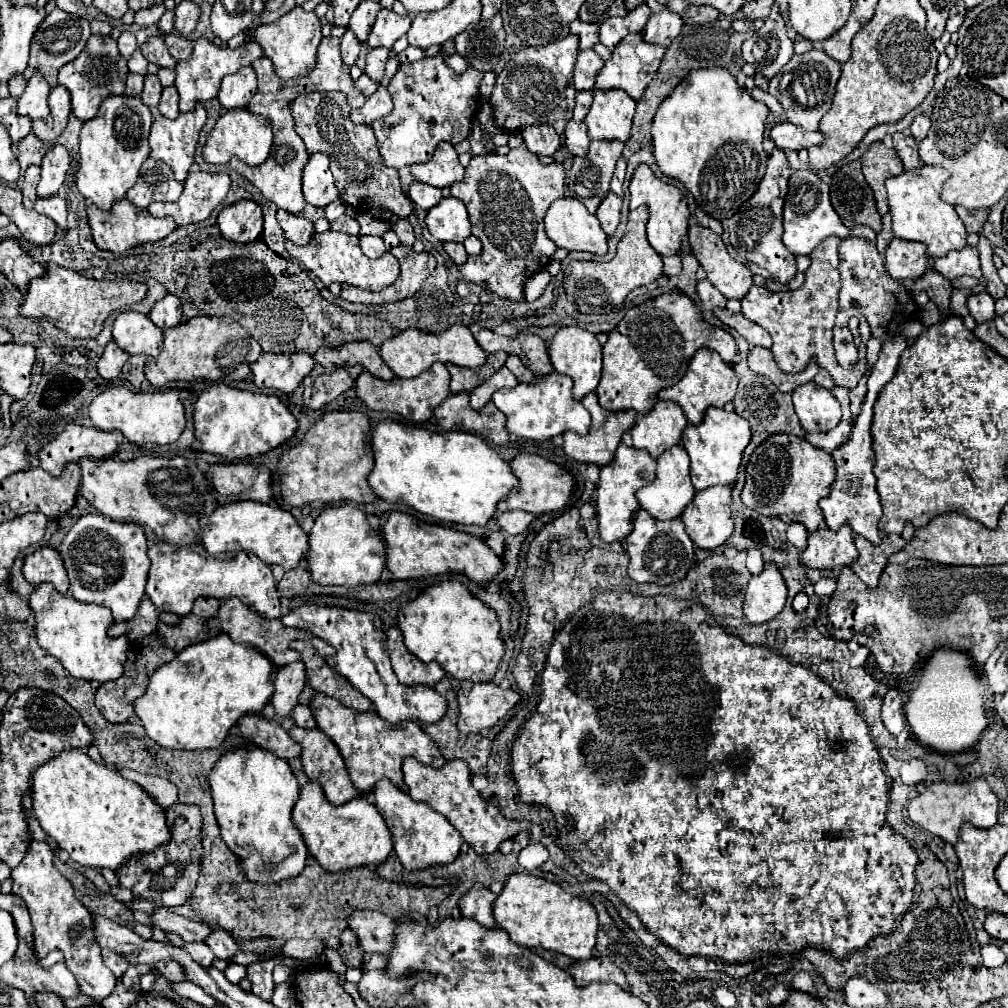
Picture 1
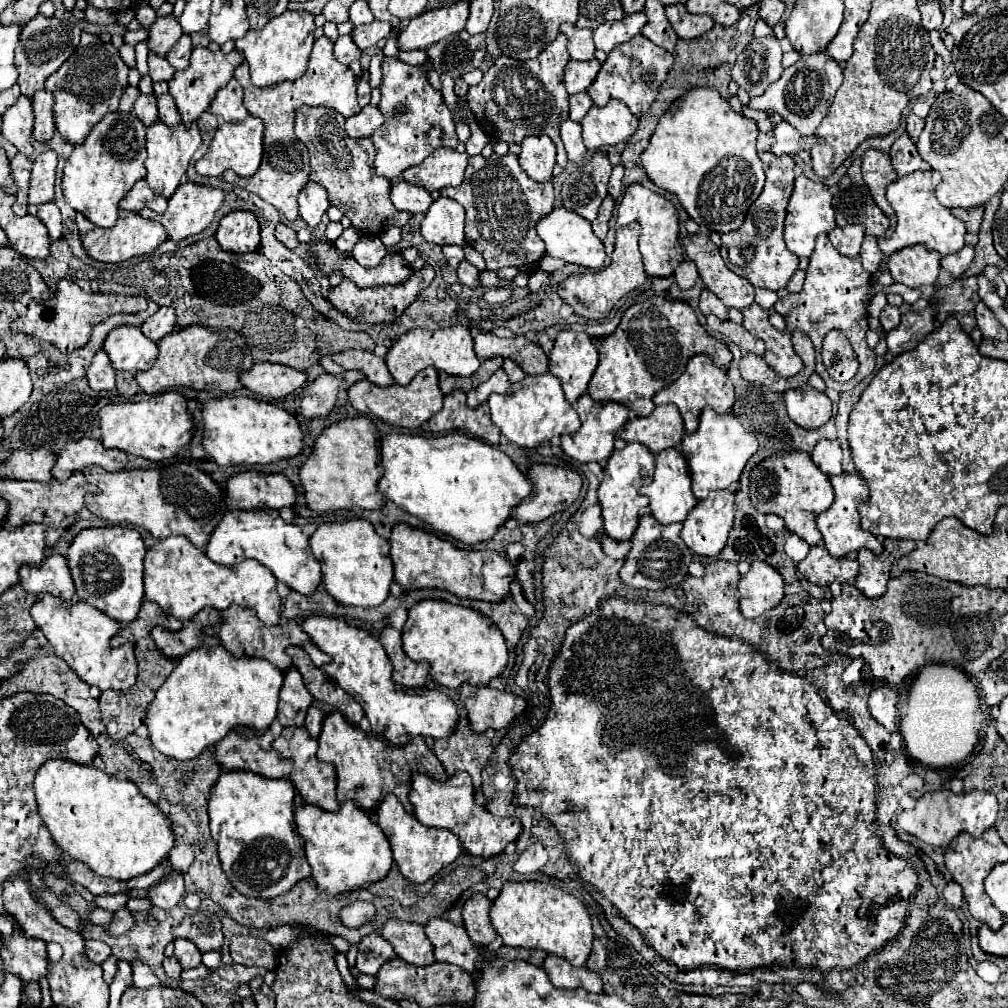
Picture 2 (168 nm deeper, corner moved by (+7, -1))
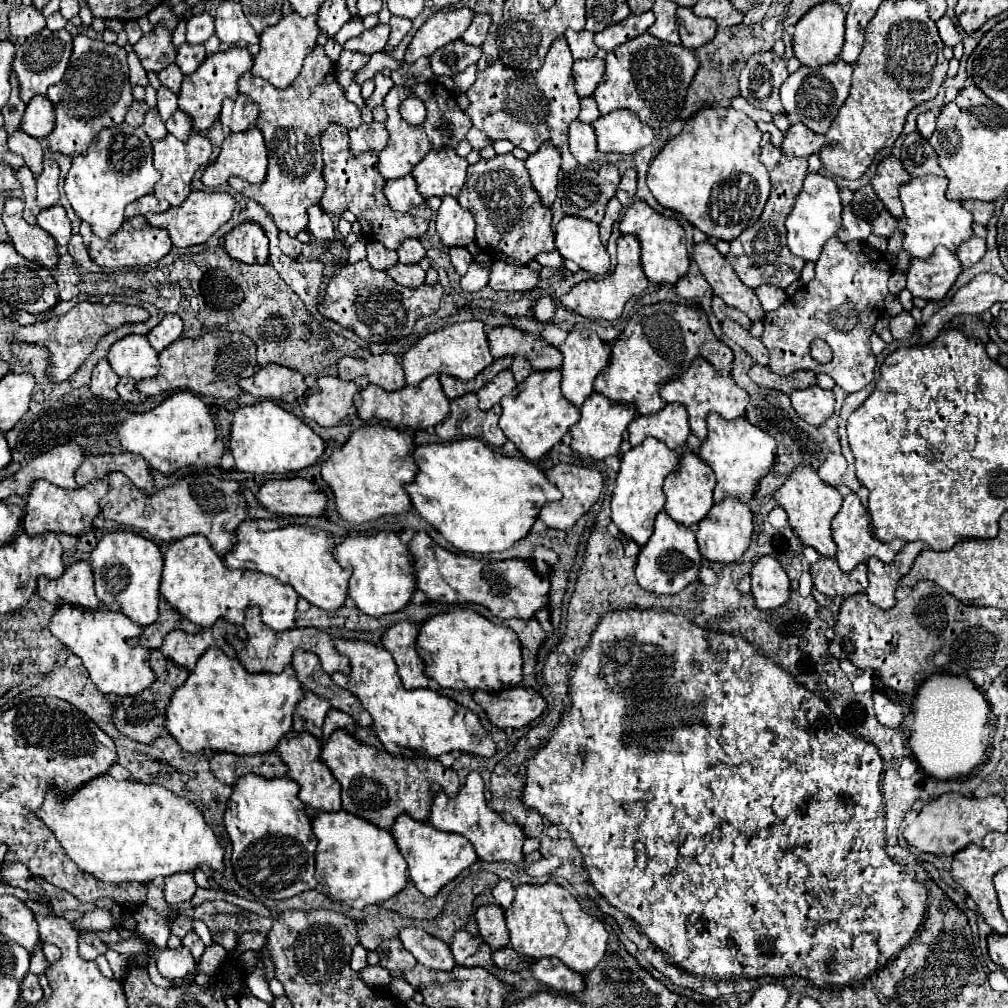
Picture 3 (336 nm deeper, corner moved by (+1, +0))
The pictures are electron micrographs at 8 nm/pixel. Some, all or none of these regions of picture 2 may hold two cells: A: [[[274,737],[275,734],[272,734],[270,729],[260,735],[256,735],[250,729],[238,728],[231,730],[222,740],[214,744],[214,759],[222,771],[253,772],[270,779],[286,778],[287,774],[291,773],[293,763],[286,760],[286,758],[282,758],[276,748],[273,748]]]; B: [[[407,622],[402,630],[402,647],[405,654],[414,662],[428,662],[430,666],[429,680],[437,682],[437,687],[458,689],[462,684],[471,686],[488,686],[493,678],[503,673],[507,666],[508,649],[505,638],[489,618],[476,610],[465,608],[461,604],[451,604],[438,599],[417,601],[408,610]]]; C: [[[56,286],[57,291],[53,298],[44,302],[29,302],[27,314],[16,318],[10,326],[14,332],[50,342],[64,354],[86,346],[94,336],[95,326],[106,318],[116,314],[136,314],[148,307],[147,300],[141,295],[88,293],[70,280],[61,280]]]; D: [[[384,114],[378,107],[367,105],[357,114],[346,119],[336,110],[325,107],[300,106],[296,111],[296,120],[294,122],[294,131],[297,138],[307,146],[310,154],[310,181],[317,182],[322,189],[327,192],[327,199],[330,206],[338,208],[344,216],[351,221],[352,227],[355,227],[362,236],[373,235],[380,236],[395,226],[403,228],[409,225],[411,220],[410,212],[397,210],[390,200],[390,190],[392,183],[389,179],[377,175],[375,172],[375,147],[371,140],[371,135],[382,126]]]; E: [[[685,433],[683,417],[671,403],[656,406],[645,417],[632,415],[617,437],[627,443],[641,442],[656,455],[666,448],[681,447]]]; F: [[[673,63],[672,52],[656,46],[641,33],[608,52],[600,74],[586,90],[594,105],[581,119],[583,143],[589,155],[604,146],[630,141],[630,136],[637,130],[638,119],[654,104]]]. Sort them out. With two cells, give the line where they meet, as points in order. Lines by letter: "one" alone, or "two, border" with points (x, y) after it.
A: one
B: one
C: one
D: two, border (346, 119), (343, 127), (350, 137), (368, 137), (370, 139)
E: one
F: two, border (594, 105), (601, 106), (611, 98), (616, 98), (638, 118)

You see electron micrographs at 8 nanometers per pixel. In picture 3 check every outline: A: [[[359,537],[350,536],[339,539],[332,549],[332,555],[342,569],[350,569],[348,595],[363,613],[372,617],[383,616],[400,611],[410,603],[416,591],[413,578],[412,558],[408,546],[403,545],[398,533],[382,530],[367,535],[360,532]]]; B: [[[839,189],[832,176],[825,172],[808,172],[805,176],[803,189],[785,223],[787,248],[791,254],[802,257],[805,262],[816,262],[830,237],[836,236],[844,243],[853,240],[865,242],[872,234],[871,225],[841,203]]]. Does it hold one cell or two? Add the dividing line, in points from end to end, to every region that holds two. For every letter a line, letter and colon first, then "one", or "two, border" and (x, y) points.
A: one
B: two, border (845, 206), (842, 209), (841, 220), (835, 231), (836, 235)

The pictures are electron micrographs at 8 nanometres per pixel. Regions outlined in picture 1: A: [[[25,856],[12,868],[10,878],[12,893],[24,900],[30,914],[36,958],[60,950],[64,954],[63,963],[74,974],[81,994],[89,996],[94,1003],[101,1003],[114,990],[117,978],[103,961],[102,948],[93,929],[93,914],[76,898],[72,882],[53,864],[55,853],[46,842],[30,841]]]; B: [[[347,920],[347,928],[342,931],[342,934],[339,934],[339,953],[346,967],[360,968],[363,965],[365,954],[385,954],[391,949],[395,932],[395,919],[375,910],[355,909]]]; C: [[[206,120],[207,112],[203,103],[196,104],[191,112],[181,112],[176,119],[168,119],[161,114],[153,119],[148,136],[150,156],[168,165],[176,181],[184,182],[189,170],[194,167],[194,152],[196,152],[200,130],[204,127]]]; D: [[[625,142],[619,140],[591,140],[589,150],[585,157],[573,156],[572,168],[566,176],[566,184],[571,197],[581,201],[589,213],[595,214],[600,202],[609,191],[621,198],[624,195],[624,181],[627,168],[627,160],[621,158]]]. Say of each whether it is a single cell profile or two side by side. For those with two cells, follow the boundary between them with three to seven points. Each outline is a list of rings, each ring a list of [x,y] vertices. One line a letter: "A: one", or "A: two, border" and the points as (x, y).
A: one
B: two, border (347, 928), (355, 934), (357, 945), (365, 953)
C: one
D: two, border (621, 158), (615, 163), (608, 186), (610, 190)

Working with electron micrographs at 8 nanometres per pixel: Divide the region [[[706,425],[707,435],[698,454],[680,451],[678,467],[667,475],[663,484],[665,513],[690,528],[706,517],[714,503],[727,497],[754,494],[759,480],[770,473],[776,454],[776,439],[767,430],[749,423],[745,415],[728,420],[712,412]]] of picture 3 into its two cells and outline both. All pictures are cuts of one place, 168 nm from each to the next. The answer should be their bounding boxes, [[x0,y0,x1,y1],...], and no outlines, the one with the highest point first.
[[698,412,776,503],[663,451,715,527]]

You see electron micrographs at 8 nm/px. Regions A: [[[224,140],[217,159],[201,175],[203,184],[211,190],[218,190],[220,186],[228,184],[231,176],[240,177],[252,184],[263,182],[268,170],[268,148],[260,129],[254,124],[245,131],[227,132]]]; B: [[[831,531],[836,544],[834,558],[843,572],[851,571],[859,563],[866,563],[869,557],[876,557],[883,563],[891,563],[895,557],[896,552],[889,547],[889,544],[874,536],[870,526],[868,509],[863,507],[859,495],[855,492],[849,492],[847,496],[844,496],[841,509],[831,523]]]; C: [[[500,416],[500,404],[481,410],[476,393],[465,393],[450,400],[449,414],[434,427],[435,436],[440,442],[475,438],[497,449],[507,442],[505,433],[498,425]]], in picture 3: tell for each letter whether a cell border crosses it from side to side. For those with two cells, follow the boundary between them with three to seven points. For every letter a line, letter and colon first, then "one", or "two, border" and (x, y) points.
A: one
B: one
C: one

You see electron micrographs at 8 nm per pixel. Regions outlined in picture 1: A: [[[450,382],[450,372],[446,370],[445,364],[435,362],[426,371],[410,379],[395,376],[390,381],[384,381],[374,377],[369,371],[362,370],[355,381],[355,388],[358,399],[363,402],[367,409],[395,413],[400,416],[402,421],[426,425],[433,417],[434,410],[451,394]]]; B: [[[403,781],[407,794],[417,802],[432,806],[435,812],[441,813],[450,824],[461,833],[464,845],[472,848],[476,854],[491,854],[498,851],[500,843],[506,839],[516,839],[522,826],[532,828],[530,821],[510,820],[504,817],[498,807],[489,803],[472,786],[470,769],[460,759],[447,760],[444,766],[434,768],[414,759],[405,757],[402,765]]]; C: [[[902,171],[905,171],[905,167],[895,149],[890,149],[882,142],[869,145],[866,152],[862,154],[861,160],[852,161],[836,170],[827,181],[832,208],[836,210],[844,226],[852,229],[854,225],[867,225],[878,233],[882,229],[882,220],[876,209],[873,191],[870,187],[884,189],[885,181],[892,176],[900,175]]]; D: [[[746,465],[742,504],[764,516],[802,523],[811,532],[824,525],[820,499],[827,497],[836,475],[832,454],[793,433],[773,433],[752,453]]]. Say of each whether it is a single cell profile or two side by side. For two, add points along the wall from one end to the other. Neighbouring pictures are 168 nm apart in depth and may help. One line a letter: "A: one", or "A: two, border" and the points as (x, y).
A: one
B: one
C: two, border (861, 160), (860, 170), (869, 187)
D: one

